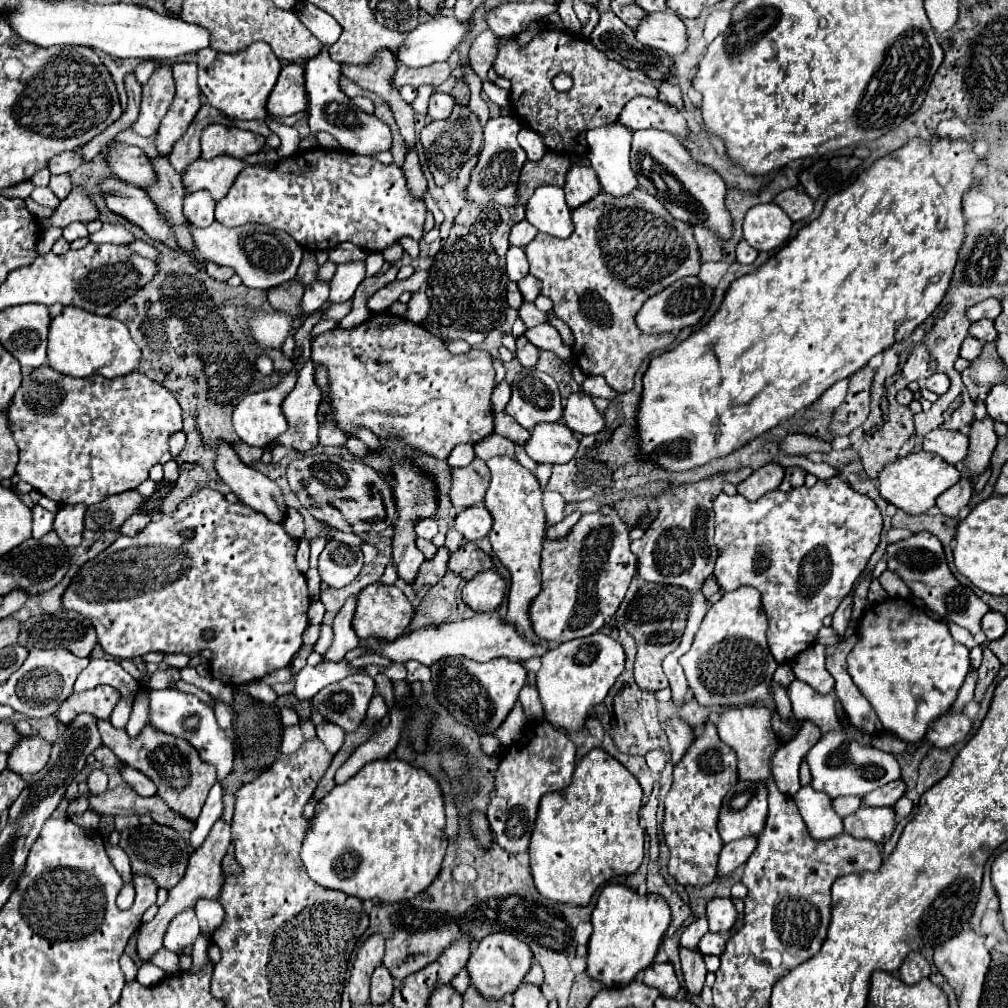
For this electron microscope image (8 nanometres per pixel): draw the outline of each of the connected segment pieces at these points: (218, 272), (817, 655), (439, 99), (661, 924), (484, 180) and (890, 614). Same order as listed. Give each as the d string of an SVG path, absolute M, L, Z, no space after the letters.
M207 263L205 271L209 273L209 277L213 277L213 279L217 279L217 281L227 281L229 277L235 275L233 269L229 269L229 267L221 267L221 265L213 265L213 263Z
M815 643L809 649L805 649L801 657L793 659L791 667L797 679L809 683L819 693L833 691L833 677L825 669L825 647L823 645Z
M433 93L429 99L429 119L445 119L449 117L455 99L449 93Z
M605 885L591 915L593 935L589 939L587 975L603 981L605 987L621 987L633 981L653 963L669 921L671 909L661 895L639 895L625 885Z
M507 115L507 117L497 117L489 119L485 125L485 139L483 139L483 149L479 151L479 161L471 171L469 185L465 187L465 199L469 203L497 203L503 207L515 207L519 197L517 197L517 183L519 183L519 173L523 163L527 161L525 151L517 143L517 133L521 125L517 117Z
M889 597L879 605L873 603L861 617L857 635L859 641L847 655L849 675L875 709L883 727L907 743L917 743L925 737L931 721L945 715L955 701L957 691L969 673L969 649L951 637L945 623L927 617L911 603L897 597Z

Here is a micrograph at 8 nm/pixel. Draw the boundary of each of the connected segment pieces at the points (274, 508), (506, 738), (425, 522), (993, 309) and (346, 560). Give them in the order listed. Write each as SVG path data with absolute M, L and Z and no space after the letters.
M219 443L217 447L217 461L215 461L215 469L219 473L219 477L231 487L231 491L239 497L239 501L259 513L263 513L269 521L273 523L281 523L285 519L285 513L287 513L287 505L285 505L285 499L281 495L281 489L275 481L271 481L267 475L247 467L241 463L239 455L235 453L235 449L227 443Z
M517 701L513 711L509 713L509 717L503 721L503 725L495 731L496 737L501 741L505 747L509 747L513 741L517 741L523 733L523 727L525 725L525 713L523 713L523 707L521 703Z
M419 519L415 523L415 533L425 539L433 539L437 535L437 521L435 519Z
M985 299L985 301L969 307L965 315L969 321L979 321L979 319L995 319L999 313L1001 313L999 299Z
M329 541L319 555L319 575L329 587L343 587L351 583L363 567L361 547L351 547L339 541Z

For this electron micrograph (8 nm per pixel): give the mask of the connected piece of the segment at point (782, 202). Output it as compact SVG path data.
M785 189L783 193L779 193L773 203L777 203L789 217L791 221L799 221L805 219L813 213L813 199L803 191L803 189Z

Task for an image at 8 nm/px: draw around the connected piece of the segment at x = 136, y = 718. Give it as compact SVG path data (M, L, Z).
M137 691L133 697L133 711L125 725L125 731L131 737L137 737L147 723L149 723L149 691Z

